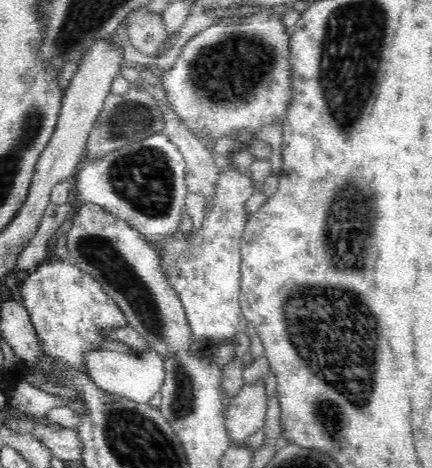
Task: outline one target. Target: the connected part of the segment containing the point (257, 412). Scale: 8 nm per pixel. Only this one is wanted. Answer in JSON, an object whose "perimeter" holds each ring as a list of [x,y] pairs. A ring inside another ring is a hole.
{"perimeter":[[[262,381],[241,383],[239,394],[227,400],[224,408],[225,427],[232,445],[242,445],[248,436],[264,426],[267,402],[266,385]]]}

